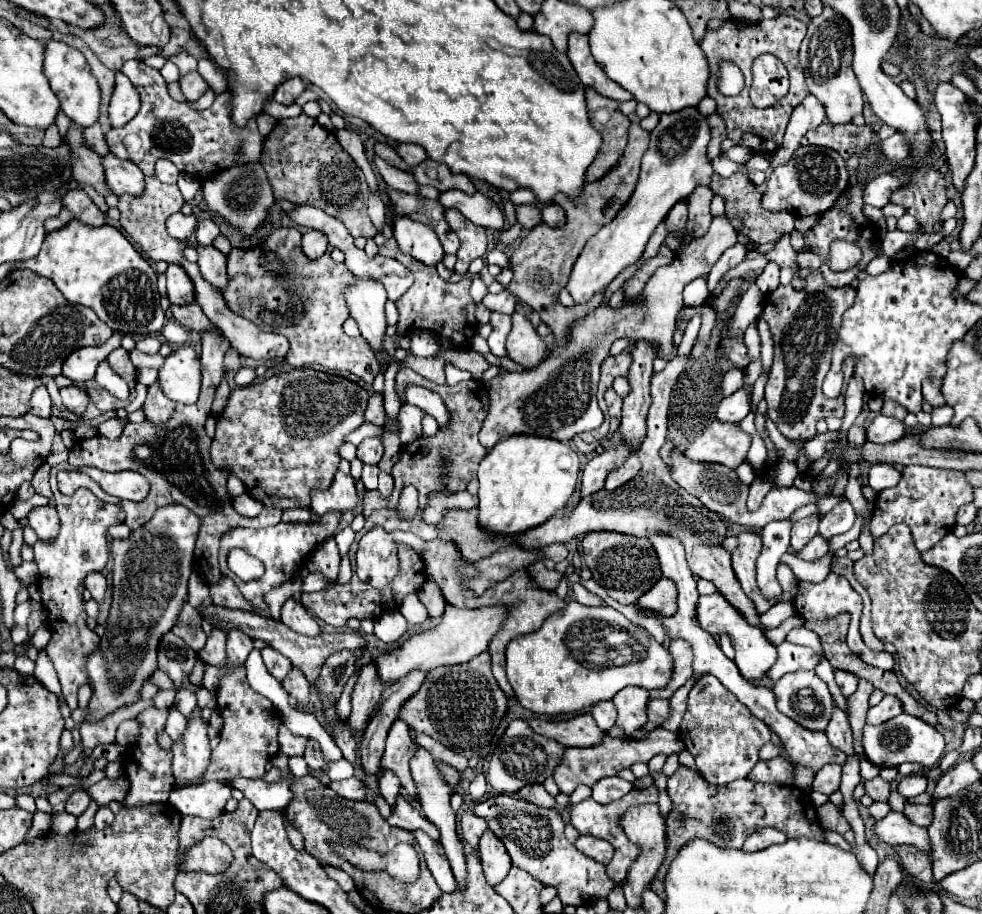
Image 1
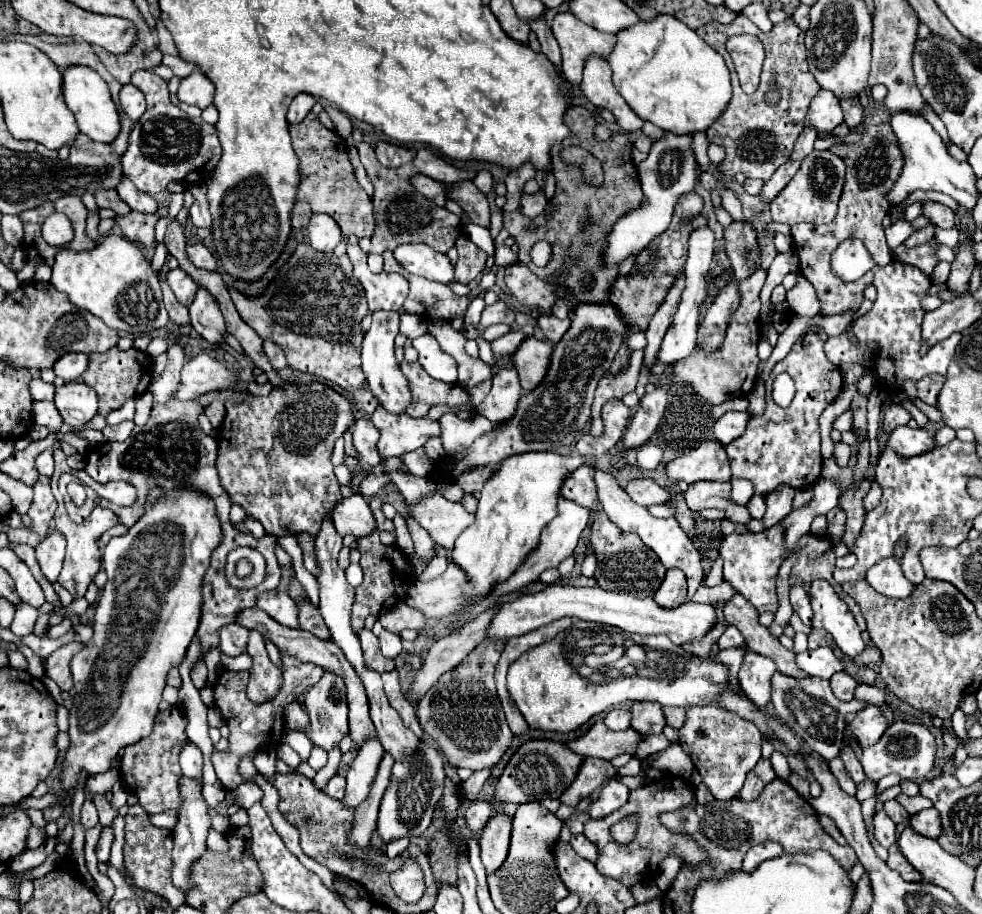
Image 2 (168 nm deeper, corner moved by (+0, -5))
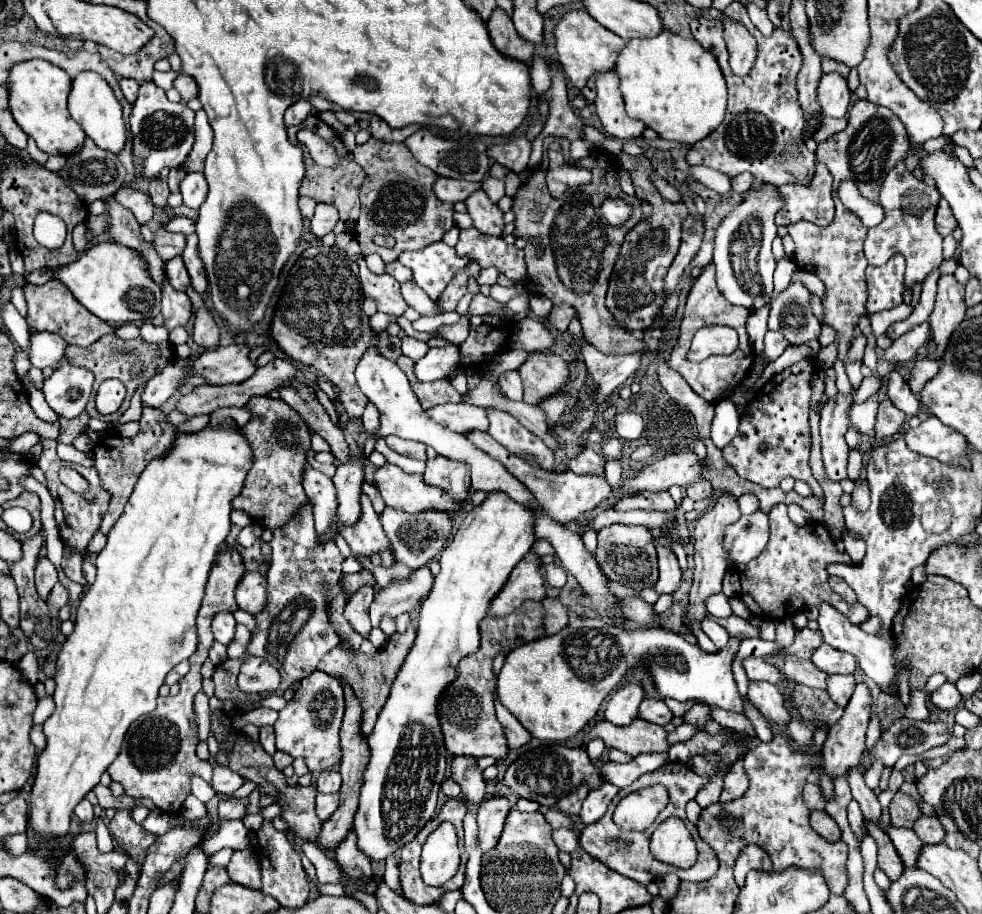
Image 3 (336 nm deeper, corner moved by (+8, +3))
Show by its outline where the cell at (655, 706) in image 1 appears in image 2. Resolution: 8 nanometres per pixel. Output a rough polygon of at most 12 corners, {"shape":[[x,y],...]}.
{"shape":[[665,706],[669,726],[681,728],[685,724],[685,708]]}

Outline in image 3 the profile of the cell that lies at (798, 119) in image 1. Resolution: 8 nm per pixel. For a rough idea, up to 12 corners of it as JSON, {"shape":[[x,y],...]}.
{"shape":[[823,74],[817,88],[821,112],[843,118],[851,90],[839,74]]}

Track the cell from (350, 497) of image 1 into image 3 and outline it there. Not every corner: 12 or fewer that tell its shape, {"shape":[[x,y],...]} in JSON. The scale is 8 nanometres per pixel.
{"shape":[[361,494],[361,518],[339,524],[355,554],[391,550],[371,500]]}

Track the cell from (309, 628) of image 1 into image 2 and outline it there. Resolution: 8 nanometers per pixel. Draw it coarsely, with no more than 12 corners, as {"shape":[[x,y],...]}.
{"shape":[[271,590],[257,608],[275,622],[297,628],[297,602],[287,592]]}

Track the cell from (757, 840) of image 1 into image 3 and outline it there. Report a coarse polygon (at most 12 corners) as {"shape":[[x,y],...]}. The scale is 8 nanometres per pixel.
{"shape":[[747,844],[735,862],[735,882],[743,886],[749,870],[773,868],[769,854]]}

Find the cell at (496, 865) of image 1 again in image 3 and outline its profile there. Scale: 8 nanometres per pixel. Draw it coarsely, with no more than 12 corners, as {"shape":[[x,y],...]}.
{"shape":[[491,796],[479,804],[479,848],[499,842],[509,802]]}

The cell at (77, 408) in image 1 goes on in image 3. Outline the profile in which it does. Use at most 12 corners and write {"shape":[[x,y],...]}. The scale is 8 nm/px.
{"shape":[[69,362],[45,378],[47,404],[61,418],[79,416],[93,374]]}

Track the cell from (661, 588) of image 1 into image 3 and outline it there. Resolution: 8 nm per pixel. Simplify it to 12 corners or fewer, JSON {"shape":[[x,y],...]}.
{"shape":[[657,546],[659,578],[655,592],[675,592],[681,568],[671,550]]}

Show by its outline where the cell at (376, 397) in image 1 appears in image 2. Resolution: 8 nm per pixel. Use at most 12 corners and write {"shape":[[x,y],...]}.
{"shape":[[371,420],[353,424],[359,474],[381,462],[379,432]]}

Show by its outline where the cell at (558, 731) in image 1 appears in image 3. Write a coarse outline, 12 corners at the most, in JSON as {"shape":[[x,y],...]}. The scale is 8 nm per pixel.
{"shape":[[641,718],[629,726],[599,720],[583,744],[601,738],[635,758],[667,752],[661,726]]}

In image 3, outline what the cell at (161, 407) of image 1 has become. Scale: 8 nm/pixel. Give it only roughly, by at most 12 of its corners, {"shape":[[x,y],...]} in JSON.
{"shape":[[163,282],[161,314],[171,332],[187,326],[191,300],[185,292]]}

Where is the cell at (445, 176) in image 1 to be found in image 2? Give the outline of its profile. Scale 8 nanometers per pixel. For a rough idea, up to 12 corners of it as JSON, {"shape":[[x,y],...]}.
{"shape":[[473,182],[453,184],[449,194],[473,224],[491,228],[491,208]]}

